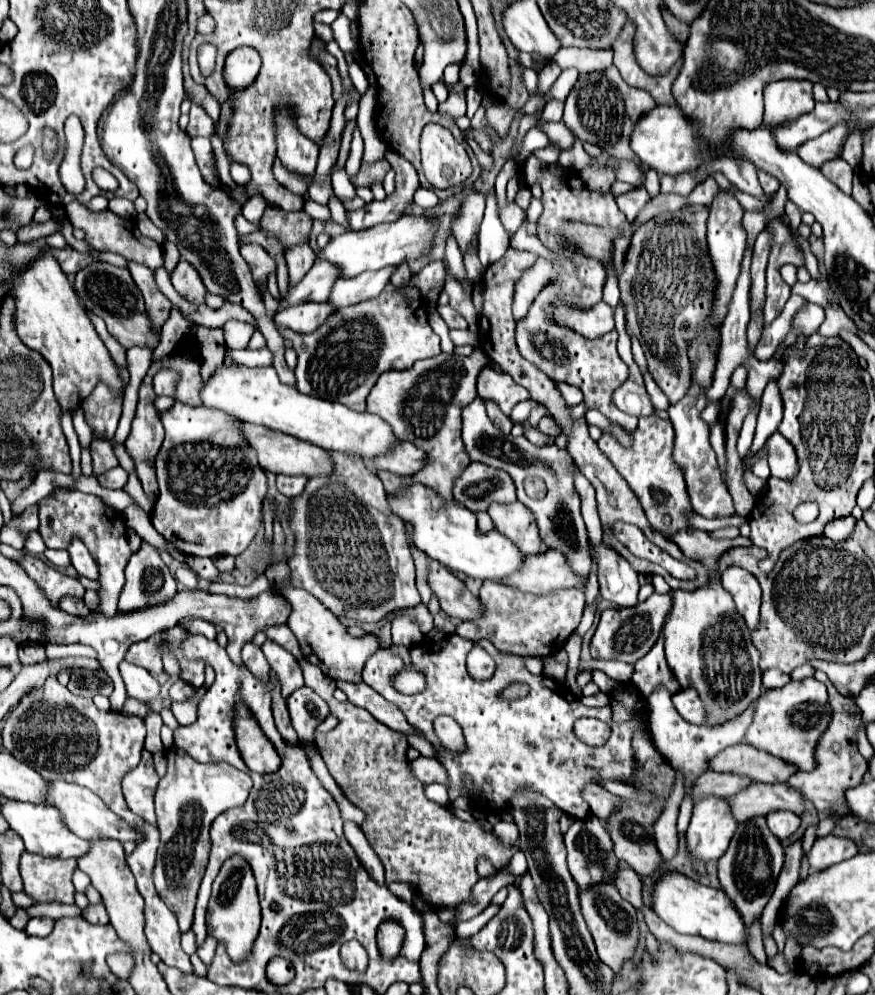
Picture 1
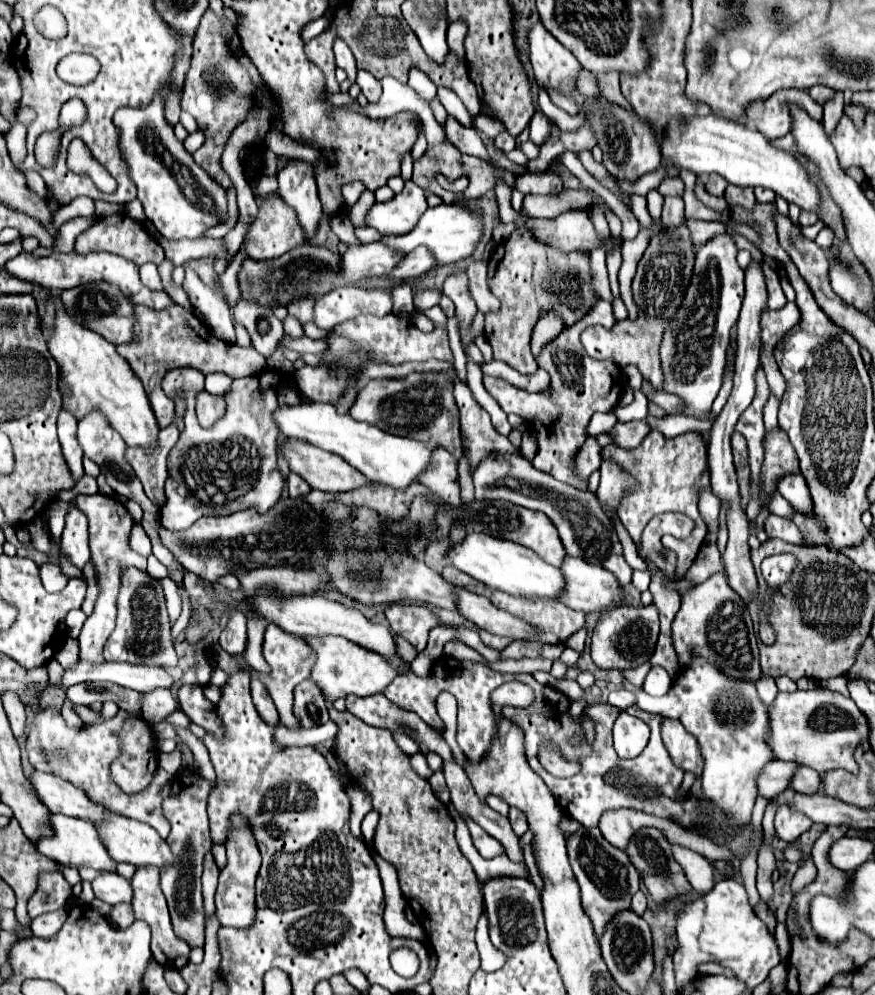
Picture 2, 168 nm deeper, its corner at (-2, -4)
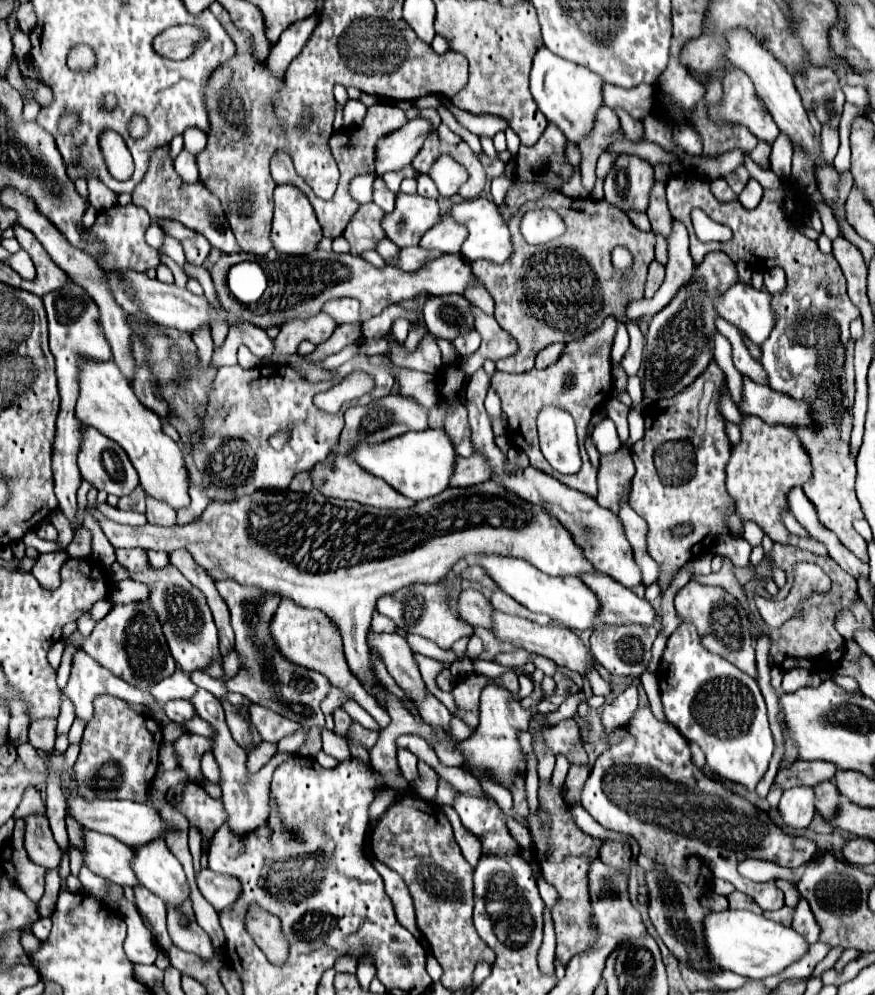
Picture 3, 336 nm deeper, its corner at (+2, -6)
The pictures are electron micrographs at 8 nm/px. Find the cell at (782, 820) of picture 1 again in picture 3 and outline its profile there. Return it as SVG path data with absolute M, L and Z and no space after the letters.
M795 786L783 792L783 798L779 802L779 810L783 814L783 820L795 828L805 830L809 822L815 816L815 792L809 786Z

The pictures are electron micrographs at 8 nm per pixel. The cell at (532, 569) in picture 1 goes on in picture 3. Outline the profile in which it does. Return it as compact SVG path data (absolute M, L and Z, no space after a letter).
M601 572L583 574L581 580L597 594L601 602L599 620L605 624L641 624L653 626L657 622L655 608L639 598L633 590Z

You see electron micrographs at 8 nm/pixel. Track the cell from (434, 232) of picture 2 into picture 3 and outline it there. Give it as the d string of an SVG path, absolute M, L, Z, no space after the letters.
M473 198L473 200L465 200L461 204L455 204L451 208L451 216L455 220L461 220L463 226L467 226L469 230L469 236L467 240L463 242L461 246L461 254L473 262L473 260L491 260L495 264L503 264L511 258L513 254L513 246L511 246L511 234L509 234L509 228L503 220L503 214L499 210L499 206L487 198Z

